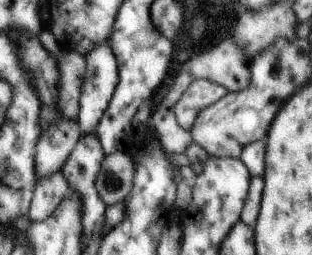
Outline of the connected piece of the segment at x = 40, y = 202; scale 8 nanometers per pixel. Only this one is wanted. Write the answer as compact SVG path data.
M59 171L49 178L37 178L34 188L33 202L31 202L29 216L44 221L53 214L59 202L69 194L68 180Z

